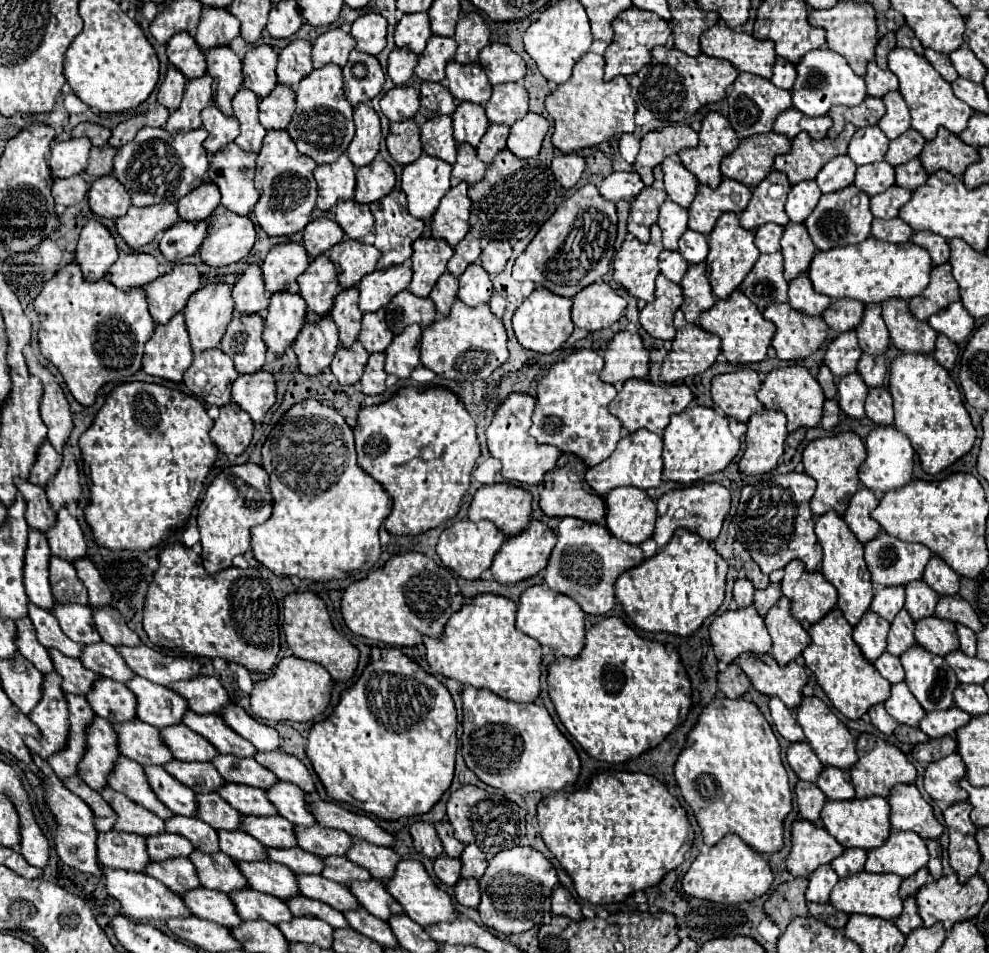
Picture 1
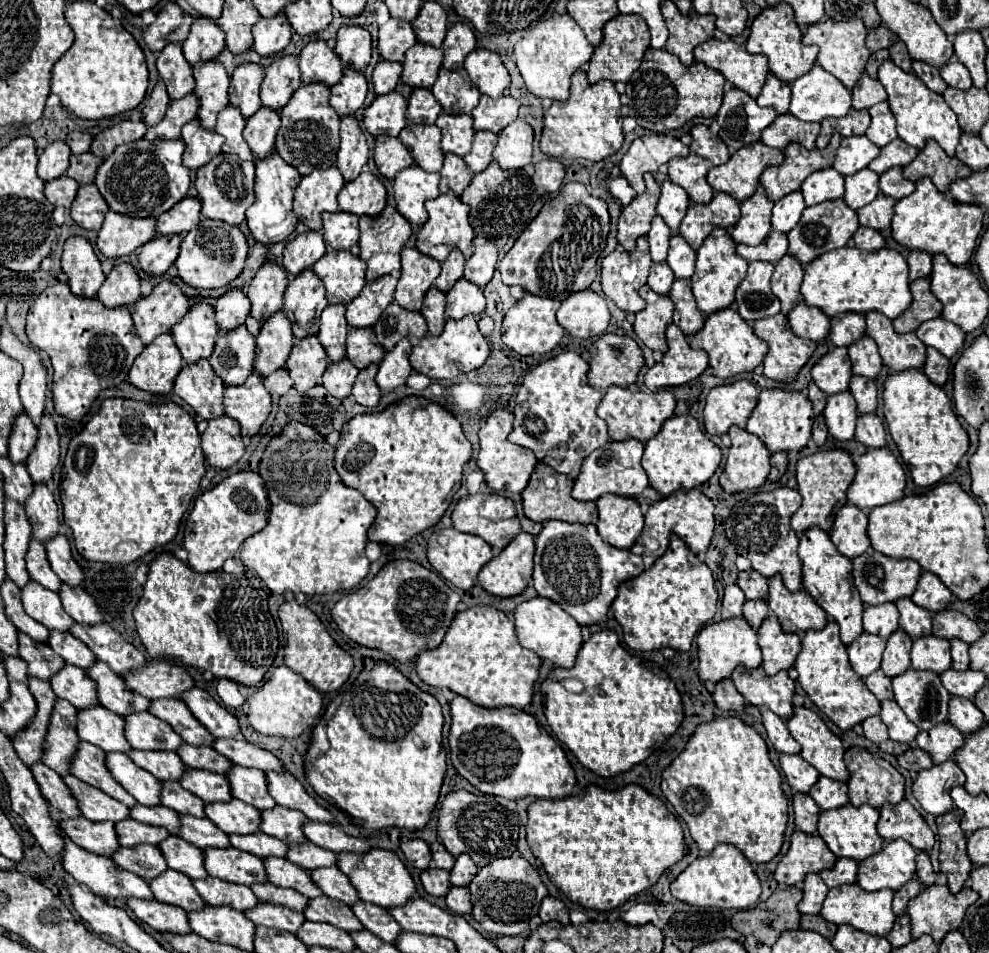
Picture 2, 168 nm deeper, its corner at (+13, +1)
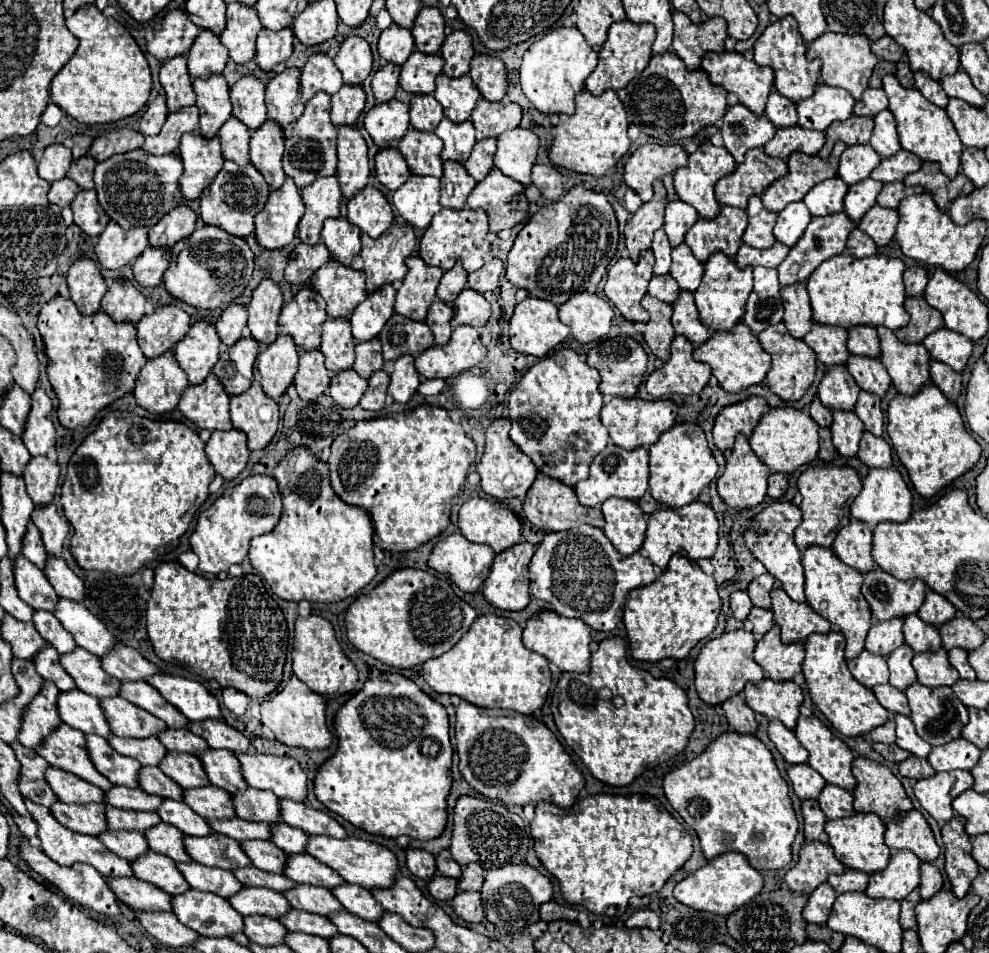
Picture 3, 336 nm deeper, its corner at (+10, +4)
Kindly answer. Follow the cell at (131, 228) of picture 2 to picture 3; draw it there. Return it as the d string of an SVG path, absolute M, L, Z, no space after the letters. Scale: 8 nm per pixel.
M114 221L108 223L98 237L94 253L104 269L120 269L132 263L148 247L148 229L120 229Z

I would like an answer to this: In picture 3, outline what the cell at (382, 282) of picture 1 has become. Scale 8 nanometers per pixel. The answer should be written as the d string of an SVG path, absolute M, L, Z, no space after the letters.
M386 285L384 289L368 295L368 299L354 309L350 325L352 325L352 337L358 343L372 341L380 335L382 327L394 313L394 295L396 295L394 287Z

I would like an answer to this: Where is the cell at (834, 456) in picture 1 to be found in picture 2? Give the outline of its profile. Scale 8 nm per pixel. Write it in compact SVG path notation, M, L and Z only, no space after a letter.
M841 448L833 450L821 450L815 454L809 454L805 458L797 460L797 484L799 484L799 494L803 496L803 504L791 518L791 526L795 532L805 532L811 526L819 526L825 532L831 530L833 526L833 516L837 514L837 506L847 504L847 488L855 476L855 464L851 460L851 454Z

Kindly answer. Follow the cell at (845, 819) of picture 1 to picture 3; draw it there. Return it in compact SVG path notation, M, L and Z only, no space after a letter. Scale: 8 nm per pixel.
M854 813L852 817L836 819L836 821L828 819L824 829L830 837L830 845L838 857L838 861L844 867L872 875L876 871L882 871L888 865L890 849L884 843L884 823L874 813Z

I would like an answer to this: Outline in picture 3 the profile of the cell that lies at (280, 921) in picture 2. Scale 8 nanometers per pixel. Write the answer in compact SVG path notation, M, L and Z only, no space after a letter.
M242 887L236 895L228 897L228 903L240 915L266 915L272 919L280 919L290 907L282 893L264 887Z

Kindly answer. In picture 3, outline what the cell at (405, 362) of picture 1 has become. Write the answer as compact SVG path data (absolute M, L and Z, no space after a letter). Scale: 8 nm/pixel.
M412 355L398 357L394 363L394 373L390 375L388 393L396 403L408 403L420 385L420 375L414 367Z

